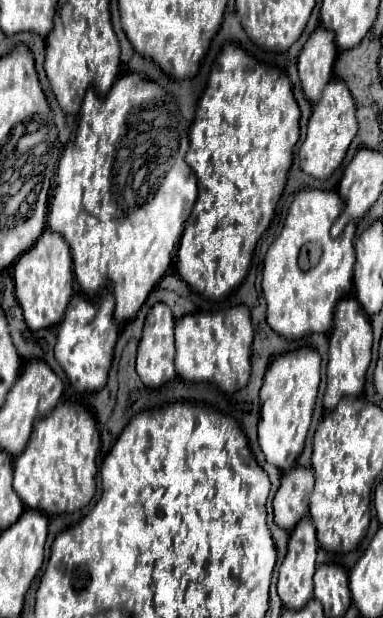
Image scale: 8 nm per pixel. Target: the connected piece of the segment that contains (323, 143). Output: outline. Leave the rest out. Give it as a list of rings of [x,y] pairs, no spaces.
[[[333,78],[325,86],[321,100],[313,104],[313,112],[307,122],[307,136],[299,148],[301,170],[315,178],[329,178],[343,162],[345,152],[355,134],[357,134],[357,122],[355,122],[355,104],[351,92],[343,80]]]

